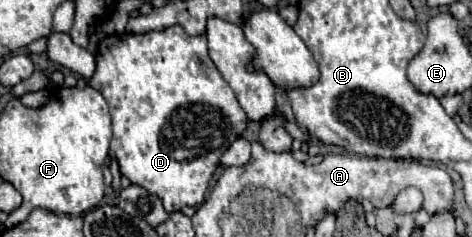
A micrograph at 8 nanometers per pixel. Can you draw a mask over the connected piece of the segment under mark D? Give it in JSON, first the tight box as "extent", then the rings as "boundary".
{"extent":[90,26,248,212],"boundary":[[[182,26],[146,34],[110,34],[98,42],[96,72],[90,78],[90,86],[100,90],[110,106],[114,126],[110,152],[116,156],[122,176],[156,194],[168,212],[184,206],[200,206],[218,170],[220,156],[248,124],[248,116],[240,108],[232,88],[208,58],[206,34],[188,36]]]}

